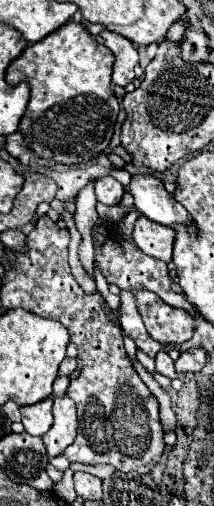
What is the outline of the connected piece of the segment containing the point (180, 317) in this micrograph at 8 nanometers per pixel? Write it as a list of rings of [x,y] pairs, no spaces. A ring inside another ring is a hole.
[[[138,292],[138,310],[148,334],[162,344],[182,344],[194,334],[194,318],[182,308],[168,306],[154,292]]]

